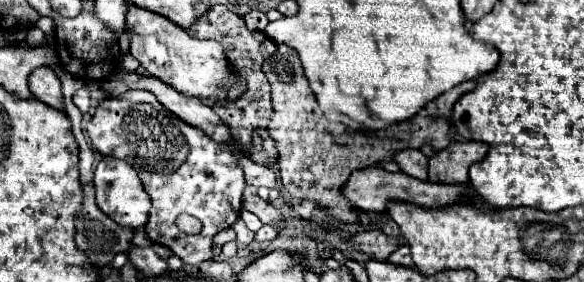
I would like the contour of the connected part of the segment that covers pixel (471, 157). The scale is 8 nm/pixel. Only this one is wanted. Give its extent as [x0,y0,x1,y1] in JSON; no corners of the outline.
[429,141,487,183]

